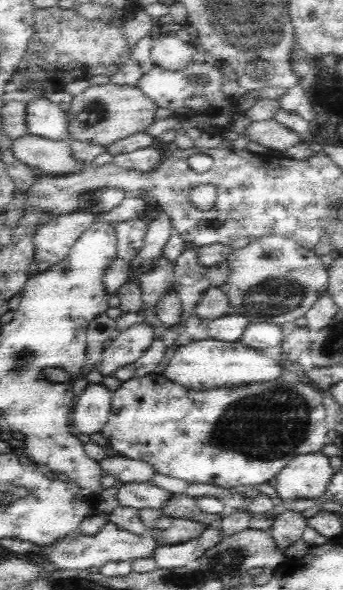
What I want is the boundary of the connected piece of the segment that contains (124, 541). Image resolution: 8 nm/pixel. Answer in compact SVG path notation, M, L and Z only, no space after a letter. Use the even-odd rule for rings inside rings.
M108 521L94 536L78 537L77 533L72 533L62 538L54 544L48 545L44 554L56 568L62 570L86 570L92 567L100 567L109 562L130 563L138 560L154 559L156 550L160 544L148 530L144 534L137 535L121 529L117 524Z

